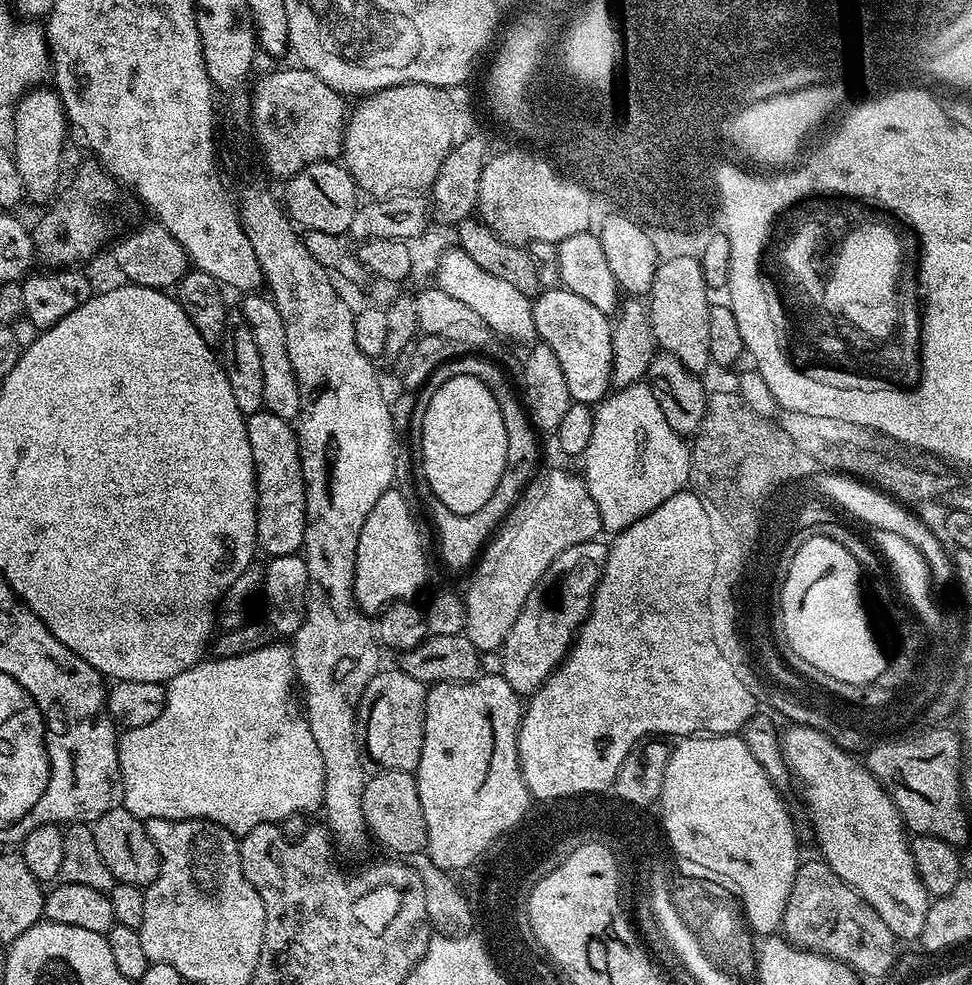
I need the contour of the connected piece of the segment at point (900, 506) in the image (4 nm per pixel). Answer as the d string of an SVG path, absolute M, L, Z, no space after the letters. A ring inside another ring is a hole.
M844 474L841 480L824 480L824 484L820 484L818 488L824 488L824 492L832 492L831 503L837 509L850 511L857 521L866 525L868 521L872 520L872 516L876 516L873 529L881 528L882 530L891 530L894 534L902 534L902 538L906 538L906 542L911 542L922 553L922 558L926 558L928 569L931 570L933 581L937 585L953 583L954 560L950 552L947 552L948 548L931 533L919 516L909 511L901 501L893 500L879 488L873 488L848 474Z

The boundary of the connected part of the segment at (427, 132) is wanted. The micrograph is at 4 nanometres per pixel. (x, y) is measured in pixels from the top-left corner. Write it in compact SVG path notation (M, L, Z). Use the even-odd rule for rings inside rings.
M403 84L369 92L357 104L360 105L353 112L351 109L346 120L342 153L342 163L354 178L357 189L364 191L365 188L376 198L393 194L420 194L431 189L448 151L458 140L455 114L454 110L450 110L449 100L429 84Z

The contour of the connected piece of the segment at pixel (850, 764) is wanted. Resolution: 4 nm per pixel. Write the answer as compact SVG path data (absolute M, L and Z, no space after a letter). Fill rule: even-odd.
M795 723L788 726L788 729L785 727L780 737L780 748L784 752L789 773L804 791L804 804L808 807L808 816L812 819L813 826L816 827L816 844L820 847L819 855L824 863L866 903L874 906L874 910L878 910L878 918L882 918L882 922L890 926L897 941L915 941L922 934L930 897L918 878L904 820L898 814L887 791L853 753L844 751L826 733L817 729Z

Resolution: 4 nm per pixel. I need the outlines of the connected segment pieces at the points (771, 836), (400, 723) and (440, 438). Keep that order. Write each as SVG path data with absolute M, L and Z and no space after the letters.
M701 734L681 739L677 744L680 745L672 748L658 801L662 821L668 827L668 832L672 832L672 840L684 856L696 860L705 873L729 885L737 884L740 887L738 897L743 905L748 927L757 937L771 936L783 925L786 902L790 898L796 872L802 863L800 844L796 841L796 828L792 825L792 816L788 813L783 798L780 797L783 796L781 789L770 782L766 770L762 770L762 766L754 759L754 754L750 754L746 742L739 735Z
M381 670L366 686L356 707L356 737L360 754L369 765L389 772L415 773L424 741L424 711L428 688L418 678L393 670Z
M476 377L450 378L430 398L426 406L426 418L422 418L422 430L418 434L420 456L424 459L424 476L428 479L429 493L456 514L473 514L489 501L502 477L506 465L506 426L502 422L502 410L494 394Z

